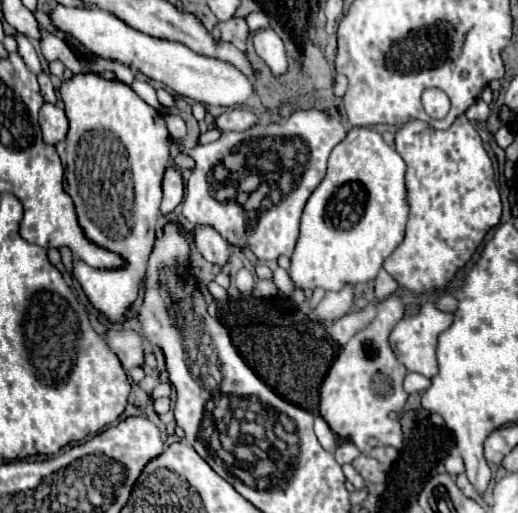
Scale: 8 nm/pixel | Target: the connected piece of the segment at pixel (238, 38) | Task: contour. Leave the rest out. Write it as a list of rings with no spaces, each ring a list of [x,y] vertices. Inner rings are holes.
[[[232,18],[226,22],[218,22],[220,28],[220,36],[224,42],[234,44],[238,50],[246,50],[246,36],[248,36],[248,28],[244,18]]]

